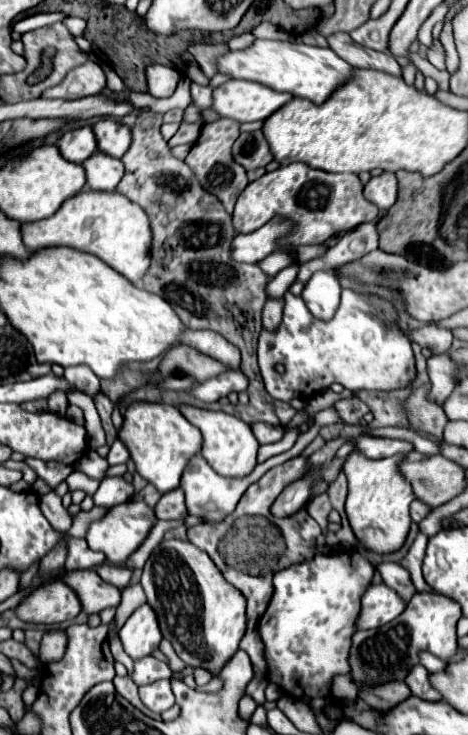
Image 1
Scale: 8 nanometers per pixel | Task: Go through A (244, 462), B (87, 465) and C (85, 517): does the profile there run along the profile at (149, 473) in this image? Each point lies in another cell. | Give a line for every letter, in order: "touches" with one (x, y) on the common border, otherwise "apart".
A: touches (194, 426)
B: apart
C: apart

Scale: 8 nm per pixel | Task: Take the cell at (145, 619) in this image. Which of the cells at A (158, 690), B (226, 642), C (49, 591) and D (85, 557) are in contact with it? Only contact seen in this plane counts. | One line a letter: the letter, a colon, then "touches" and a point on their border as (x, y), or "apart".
A: apart
B: touches (156, 618)
C: apart
D: apart

